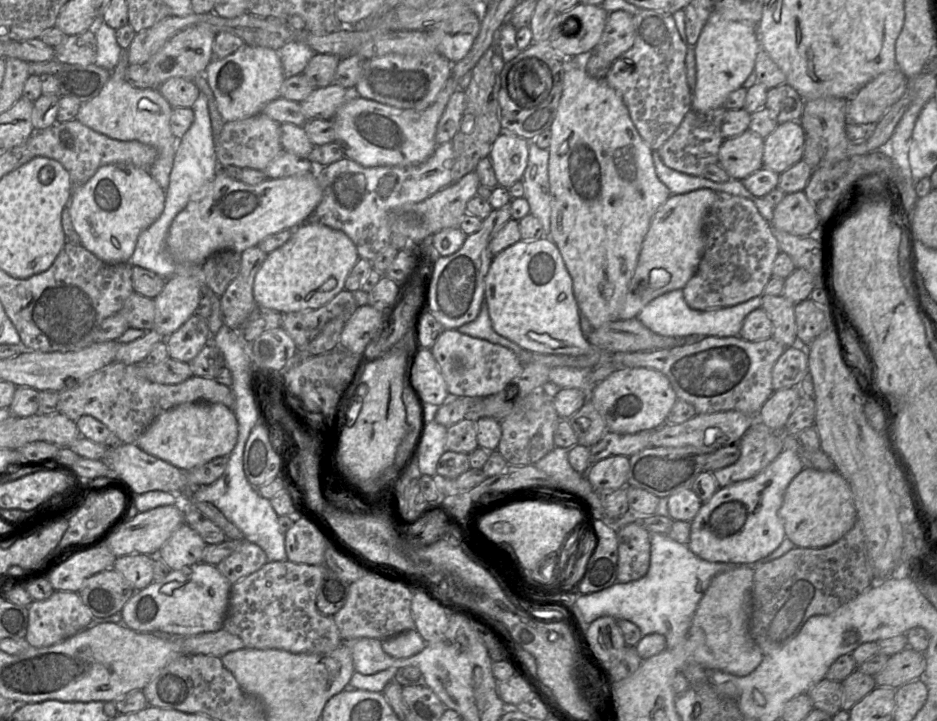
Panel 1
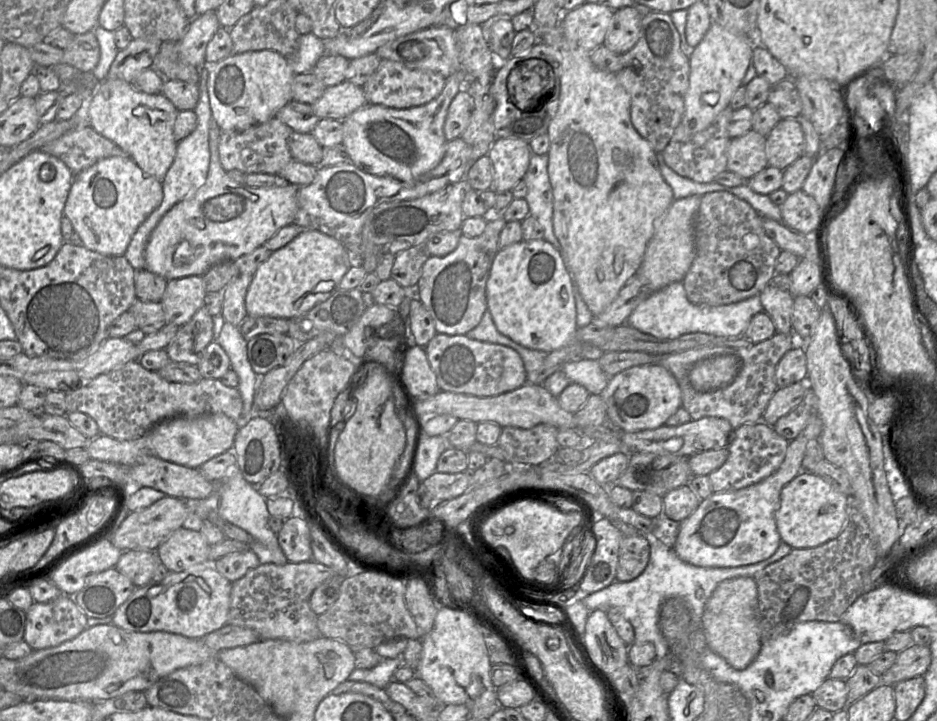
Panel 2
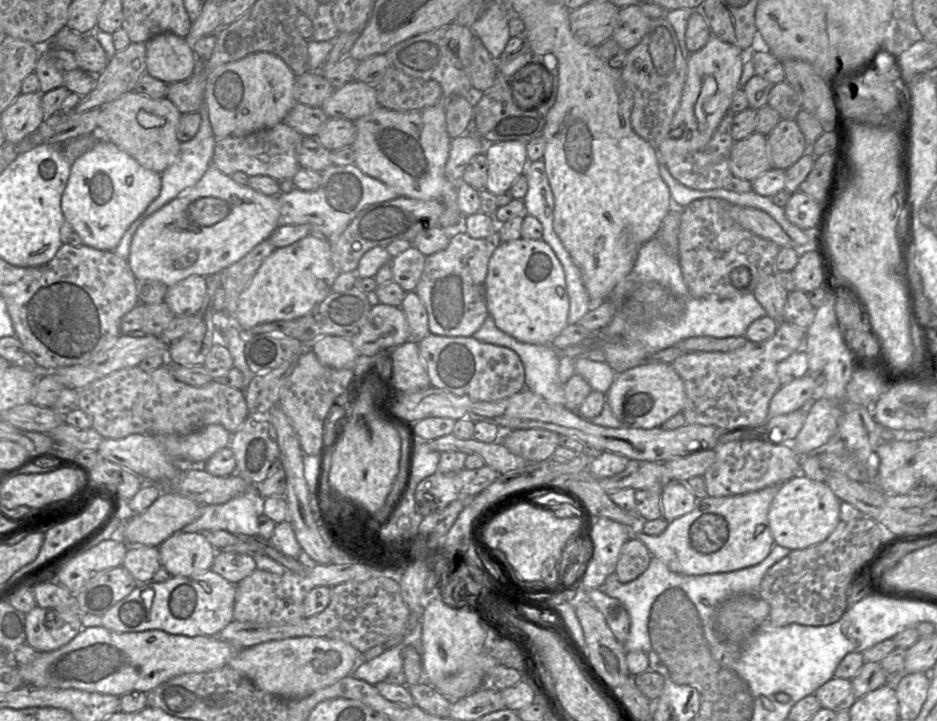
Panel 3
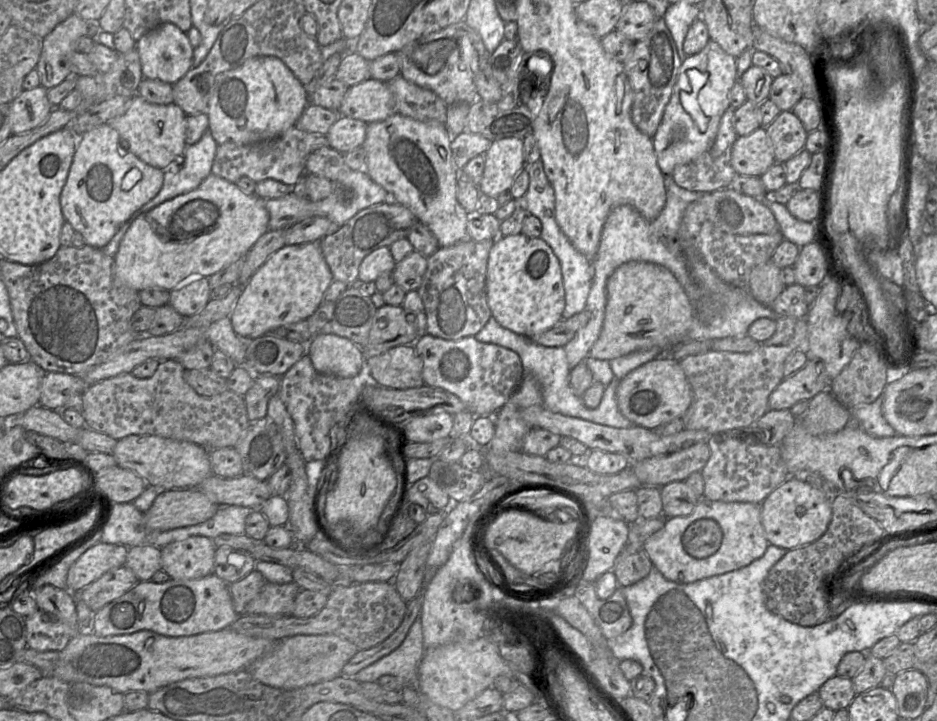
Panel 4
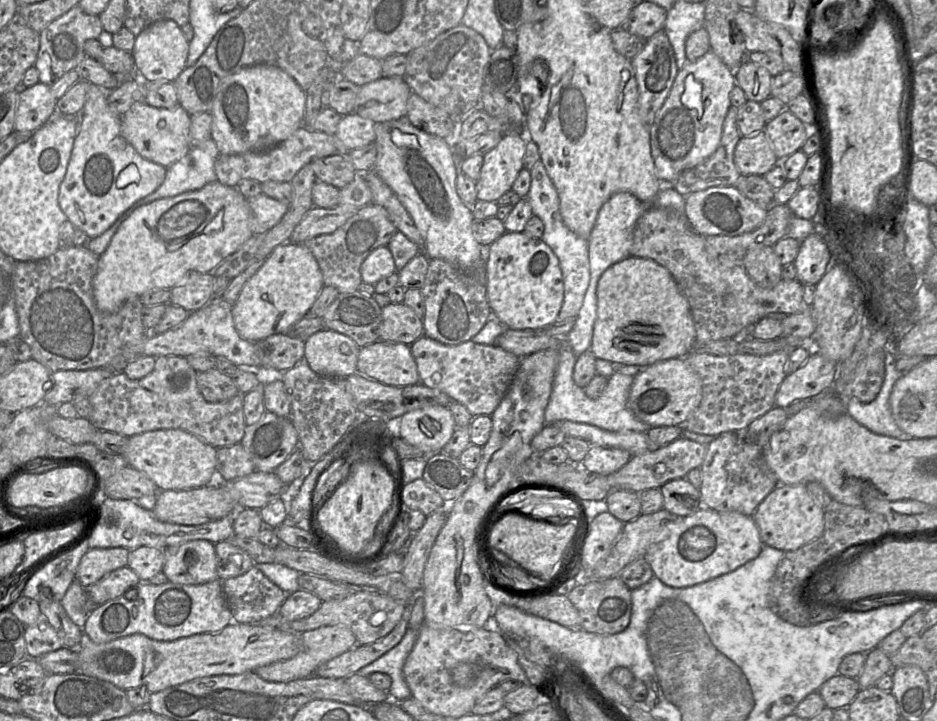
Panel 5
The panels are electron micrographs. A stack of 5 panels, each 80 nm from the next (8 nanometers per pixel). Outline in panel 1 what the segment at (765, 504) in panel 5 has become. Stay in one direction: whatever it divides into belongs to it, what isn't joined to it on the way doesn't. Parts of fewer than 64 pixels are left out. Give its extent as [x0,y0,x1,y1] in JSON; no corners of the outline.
[779,468,857,548]

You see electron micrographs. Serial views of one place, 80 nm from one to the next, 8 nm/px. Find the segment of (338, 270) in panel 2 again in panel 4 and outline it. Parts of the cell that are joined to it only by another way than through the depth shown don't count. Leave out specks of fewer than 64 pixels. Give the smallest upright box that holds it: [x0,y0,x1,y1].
[230,242,334,341]

